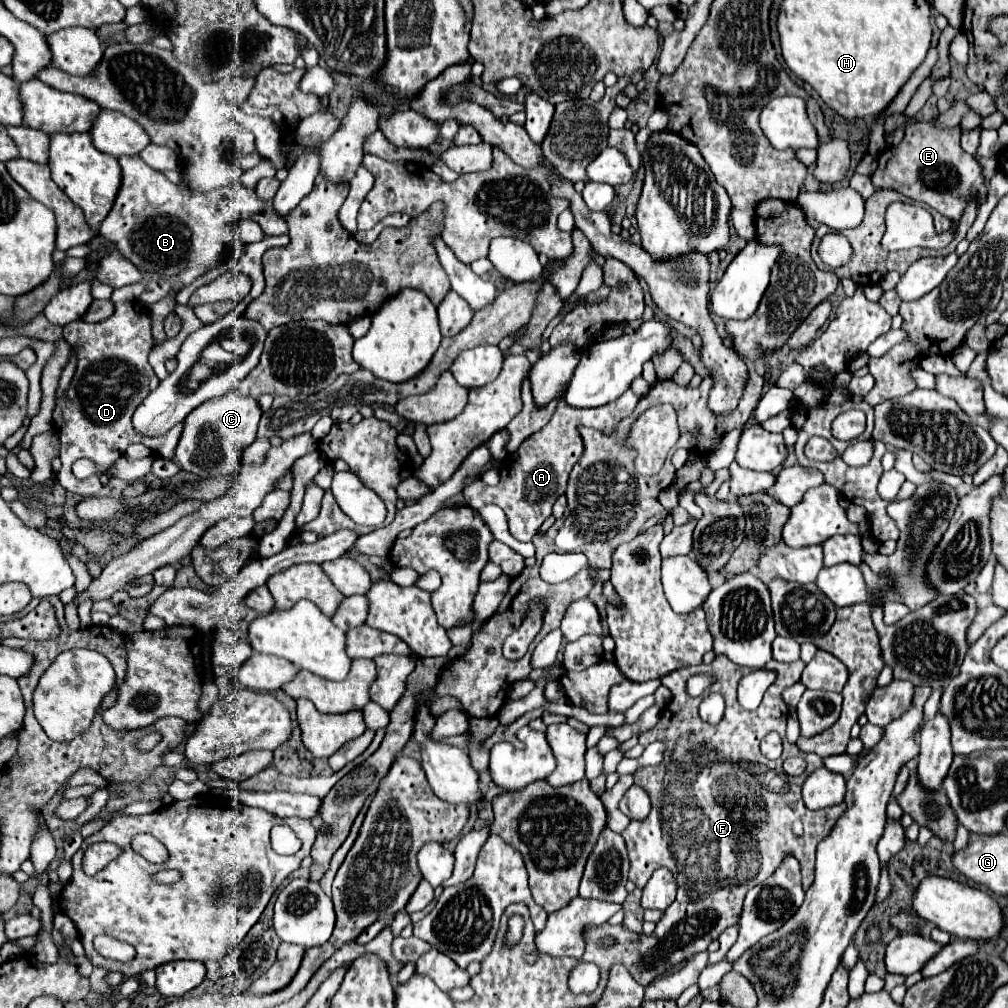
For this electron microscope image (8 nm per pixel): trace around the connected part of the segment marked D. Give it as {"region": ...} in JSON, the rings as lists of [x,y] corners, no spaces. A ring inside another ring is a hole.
{"region":[[[140,301],[116,303],[116,311],[110,319],[102,323],[76,321],[65,325],[63,338],[76,351],[78,363],[72,383],[64,393],[64,405],[56,409],[54,431],[60,437],[60,461],[62,461],[62,469],[56,475],[58,483],[70,493],[82,497],[97,496],[102,489],[99,476],[78,481],[72,475],[70,467],[76,459],[86,457],[94,461],[103,471],[114,463],[114,459],[122,457],[128,445],[132,443],[142,443],[154,455],[172,459],[181,436],[183,422],[172,428],[174,435],[162,437],[144,437],[136,433],[136,429],[132,427],[132,413],[158,383],[152,367],[148,365],[148,353],[154,345],[148,307],[144,307]],[[68,393],[72,395],[76,393],[76,397],[80,397],[80,403],[78,399],[72,399]]]}

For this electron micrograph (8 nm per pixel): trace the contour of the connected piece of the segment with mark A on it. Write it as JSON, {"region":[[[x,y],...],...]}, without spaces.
{"region":[[[630,389],[616,401],[596,407],[596,409],[576,409],[576,407],[568,405],[564,399],[560,399],[556,405],[556,413],[548,421],[548,425],[544,429],[536,431],[534,435],[530,435],[520,445],[518,451],[510,453],[502,461],[500,483],[496,487],[488,487],[482,481],[476,481],[474,485],[470,485],[464,491],[466,501],[470,503],[472,509],[482,509],[488,503],[502,507],[508,517],[510,535],[518,541],[532,541],[534,535],[538,533],[540,525],[552,515],[554,501],[560,495],[564,495],[568,475],[584,451],[576,427],[583,425],[610,435],[615,425],[634,411],[638,401],[640,399]]]}

